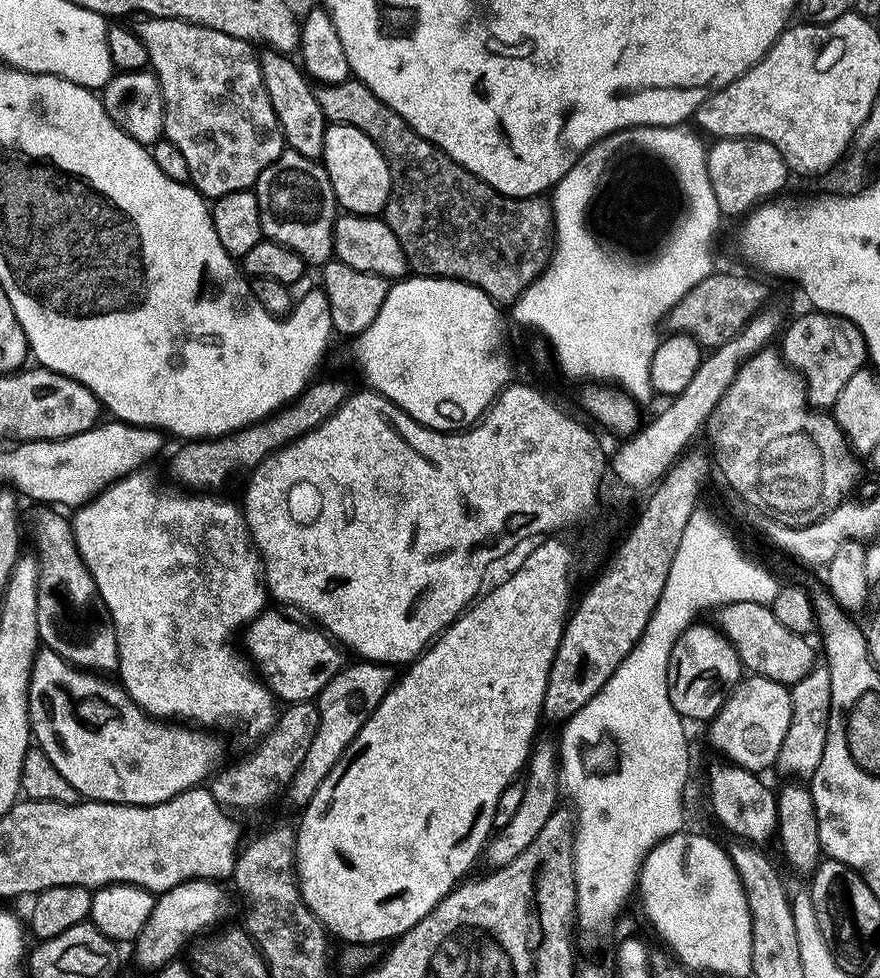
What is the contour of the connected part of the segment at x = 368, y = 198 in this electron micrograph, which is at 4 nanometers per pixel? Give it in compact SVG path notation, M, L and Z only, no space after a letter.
M328 124L325 129L322 165L333 184L337 205L349 216L379 217L392 193L390 166L386 166L382 150L362 130L349 124Z

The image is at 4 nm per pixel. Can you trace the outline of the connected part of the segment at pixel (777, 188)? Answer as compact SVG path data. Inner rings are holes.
M716 140L708 148L708 169L710 170L710 186L714 186L714 194L720 203L721 213L725 217L740 216L747 217L748 213L753 211L757 206L771 201L784 187L788 184L790 173L782 154L770 142L765 140Z

